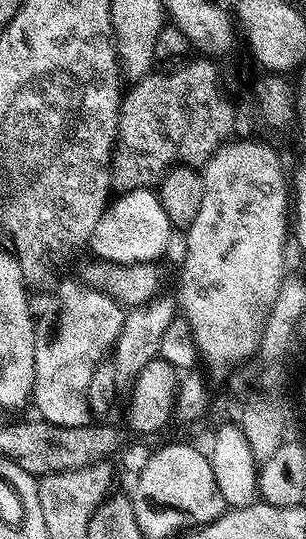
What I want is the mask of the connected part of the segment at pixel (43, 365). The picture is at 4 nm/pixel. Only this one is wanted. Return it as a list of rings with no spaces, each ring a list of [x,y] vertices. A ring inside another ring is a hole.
[[[62,282],[58,299],[34,327],[36,360],[32,406],[39,410],[41,421],[57,426],[85,426],[91,421],[84,397],[88,384],[108,351],[122,334],[127,311],[113,293],[105,294],[82,282]]]

